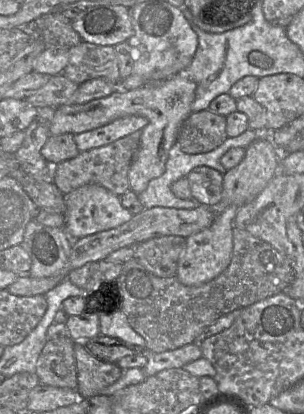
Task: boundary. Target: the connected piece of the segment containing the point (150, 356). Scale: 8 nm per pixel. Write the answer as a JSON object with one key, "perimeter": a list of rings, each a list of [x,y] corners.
{"perimeter":[[[193,342],[174,350],[155,353],[144,349],[147,364],[143,368],[146,377],[153,376],[162,370],[182,368],[184,365],[202,357],[199,342]]]}

